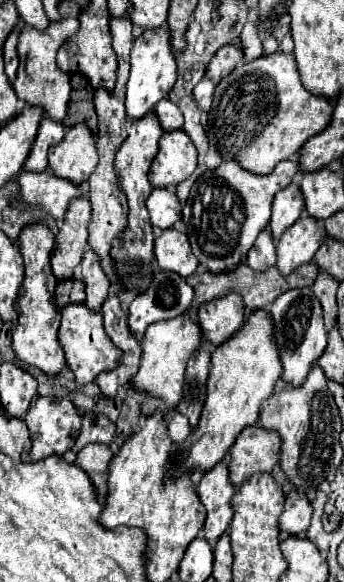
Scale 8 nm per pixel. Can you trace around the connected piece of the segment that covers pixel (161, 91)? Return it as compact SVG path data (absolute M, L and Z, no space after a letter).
M155 28L145 30L139 38L135 38L131 48L131 76L127 82L127 98L125 108L127 116L141 118L147 112L155 108L155 104L165 98L175 84L177 78L177 64L175 64L175 52L169 42L169 28Z

